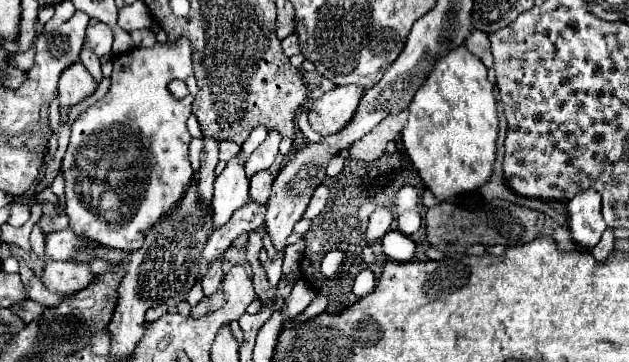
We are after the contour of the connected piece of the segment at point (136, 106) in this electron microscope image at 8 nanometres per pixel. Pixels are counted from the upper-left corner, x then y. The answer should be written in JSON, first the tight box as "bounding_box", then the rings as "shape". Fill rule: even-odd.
{"bounding_box":[62,37,198,250],"shape":[[[181,37],[174,44],[165,42],[150,48],[132,48],[130,52],[116,54],[112,64],[114,70],[108,94],[82,112],[72,124],[70,144],[62,162],[66,178],[64,200],[66,214],[70,216],[70,228],[76,234],[96,240],[108,248],[138,250],[146,232],[154,226],[154,222],[174,210],[192,182],[194,172],[188,156],[188,144],[192,138],[186,130],[186,120],[192,116],[192,102],[198,86],[192,72],[192,48],[186,37]],[[174,78],[188,84],[190,94],[184,100],[176,100],[168,92],[168,82]]]}

